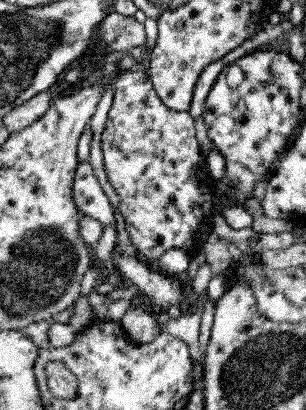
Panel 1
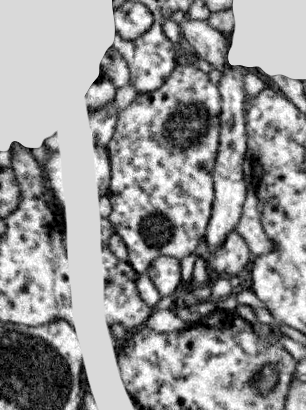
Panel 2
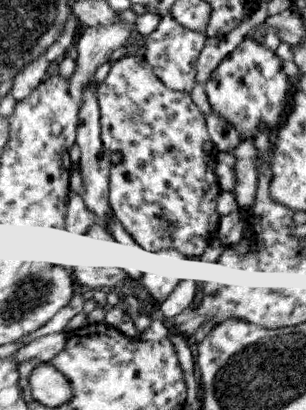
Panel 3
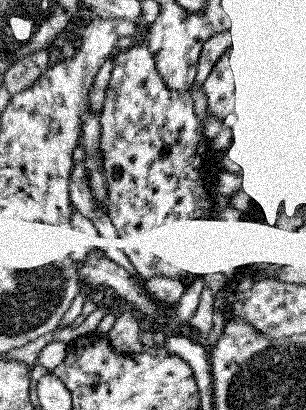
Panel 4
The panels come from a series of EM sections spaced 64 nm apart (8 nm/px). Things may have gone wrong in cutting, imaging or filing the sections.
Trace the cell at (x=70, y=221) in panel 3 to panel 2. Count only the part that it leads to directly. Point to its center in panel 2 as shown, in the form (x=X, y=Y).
(x=250, y=228)

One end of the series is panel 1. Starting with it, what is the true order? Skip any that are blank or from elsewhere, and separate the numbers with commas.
1, 4, 3, 2

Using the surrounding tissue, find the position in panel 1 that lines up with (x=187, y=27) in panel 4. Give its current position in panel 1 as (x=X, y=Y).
(x=182, y=52)

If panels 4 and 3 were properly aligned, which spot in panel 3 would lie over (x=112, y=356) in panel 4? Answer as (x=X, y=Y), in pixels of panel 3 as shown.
(x=122, y=343)

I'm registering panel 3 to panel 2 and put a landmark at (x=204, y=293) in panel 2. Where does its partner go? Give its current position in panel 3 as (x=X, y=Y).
(x=116, y=304)

